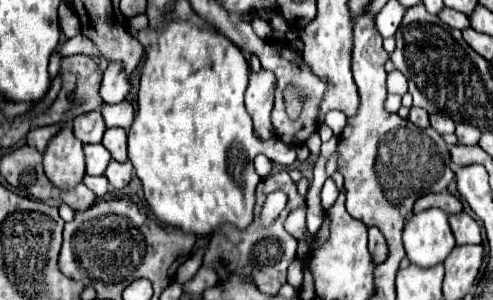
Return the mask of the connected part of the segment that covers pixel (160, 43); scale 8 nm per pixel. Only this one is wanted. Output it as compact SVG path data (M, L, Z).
M169 22L161 30L132 30L133 38L149 42L147 60L143 64L139 86L139 108L135 122L127 132L127 154L139 180L143 182L145 200L159 222L175 226L183 232L209 238L221 224L231 222L239 230L253 222L255 188L259 176L253 168L253 158L263 153L277 158L277 164L291 166L295 149L272 137L268 144L254 133L251 116L245 110L243 94L249 80L249 64L241 50L213 28L197 28L189 22Z

